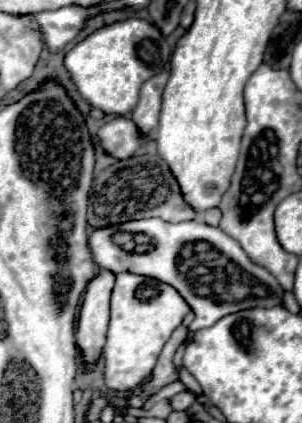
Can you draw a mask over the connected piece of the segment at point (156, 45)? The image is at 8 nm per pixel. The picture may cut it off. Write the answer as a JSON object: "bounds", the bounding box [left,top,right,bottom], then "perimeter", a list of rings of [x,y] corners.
{"bounds":[64,17,170,115],"perimeter":[[[130,17],[124,21],[116,21],[106,25],[84,41],[74,45],[66,57],[64,67],[76,85],[78,93],[104,115],[128,115],[134,105],[138,105],[140,87],[170,63],[170,47],[160,31],[138,17]]]}

